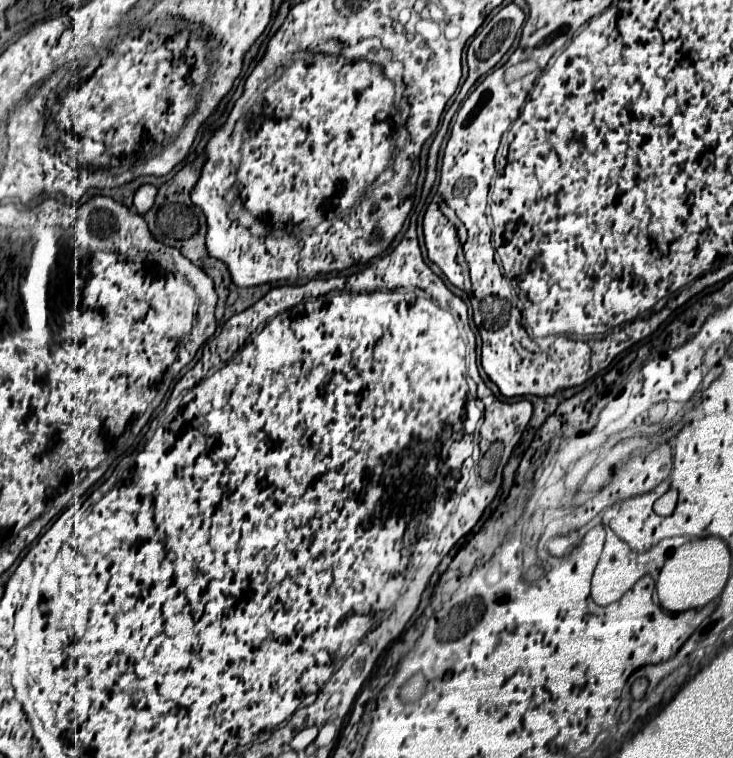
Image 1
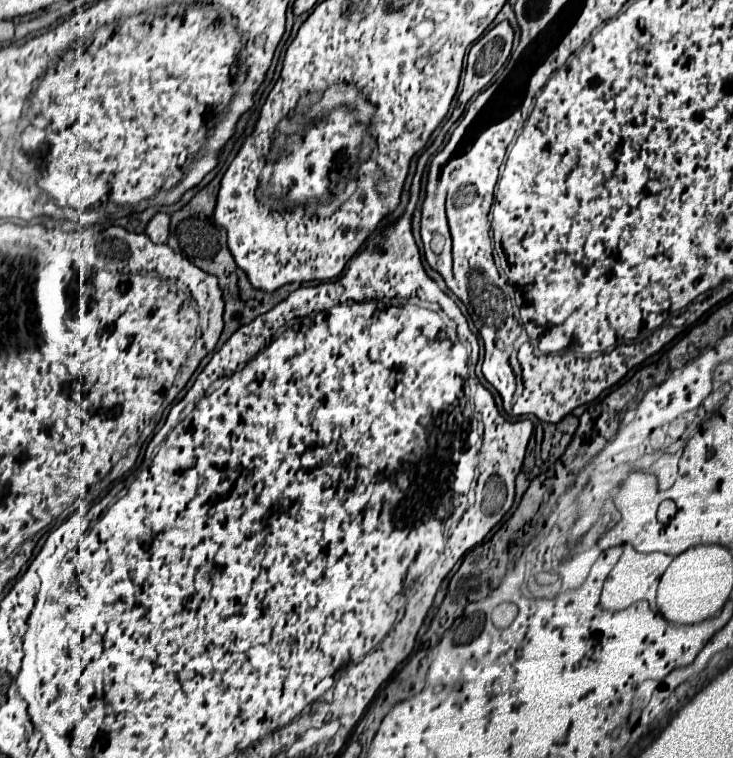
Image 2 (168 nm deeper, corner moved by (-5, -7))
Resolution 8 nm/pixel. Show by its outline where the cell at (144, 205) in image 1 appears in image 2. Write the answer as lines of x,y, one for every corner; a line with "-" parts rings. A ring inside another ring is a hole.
156,212
156,214
150,218
150,222
148,222
148,226
146,226
144,232
150,236
152,242
162,244
162,242
166,242
166,238
168,238
168,226
170,226
170,216
164,214
164,212

